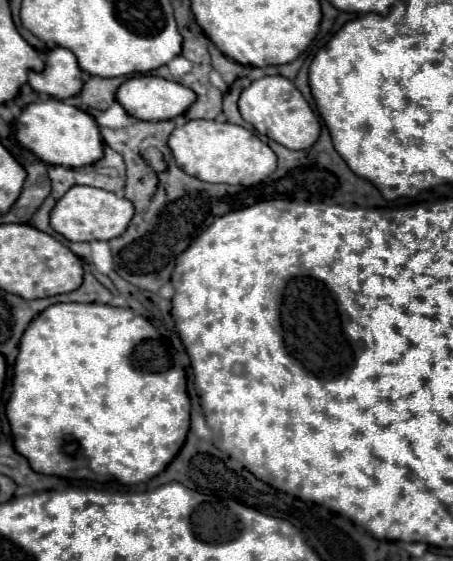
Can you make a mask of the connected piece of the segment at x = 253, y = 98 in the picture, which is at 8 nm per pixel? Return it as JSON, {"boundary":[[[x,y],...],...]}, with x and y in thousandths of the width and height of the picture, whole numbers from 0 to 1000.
{"boundary":[[[581,135],[558,143],[528,171],[528,200],[572,239],[634,260],[638,267],[678,267],[678,260],[691,260],[704,246],[704,210],[647,146],[625,135]]]}

